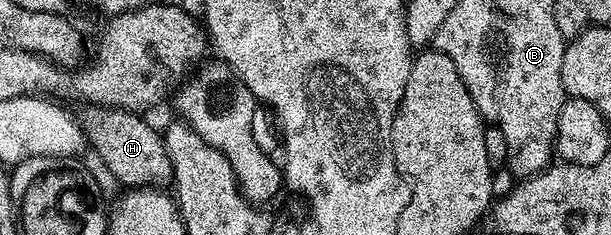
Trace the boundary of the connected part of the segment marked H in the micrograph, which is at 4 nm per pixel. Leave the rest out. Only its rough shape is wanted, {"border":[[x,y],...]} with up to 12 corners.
{"border":[[85,105],[91,149],[117,183],[165,177],[161,131],[139,113]]}

